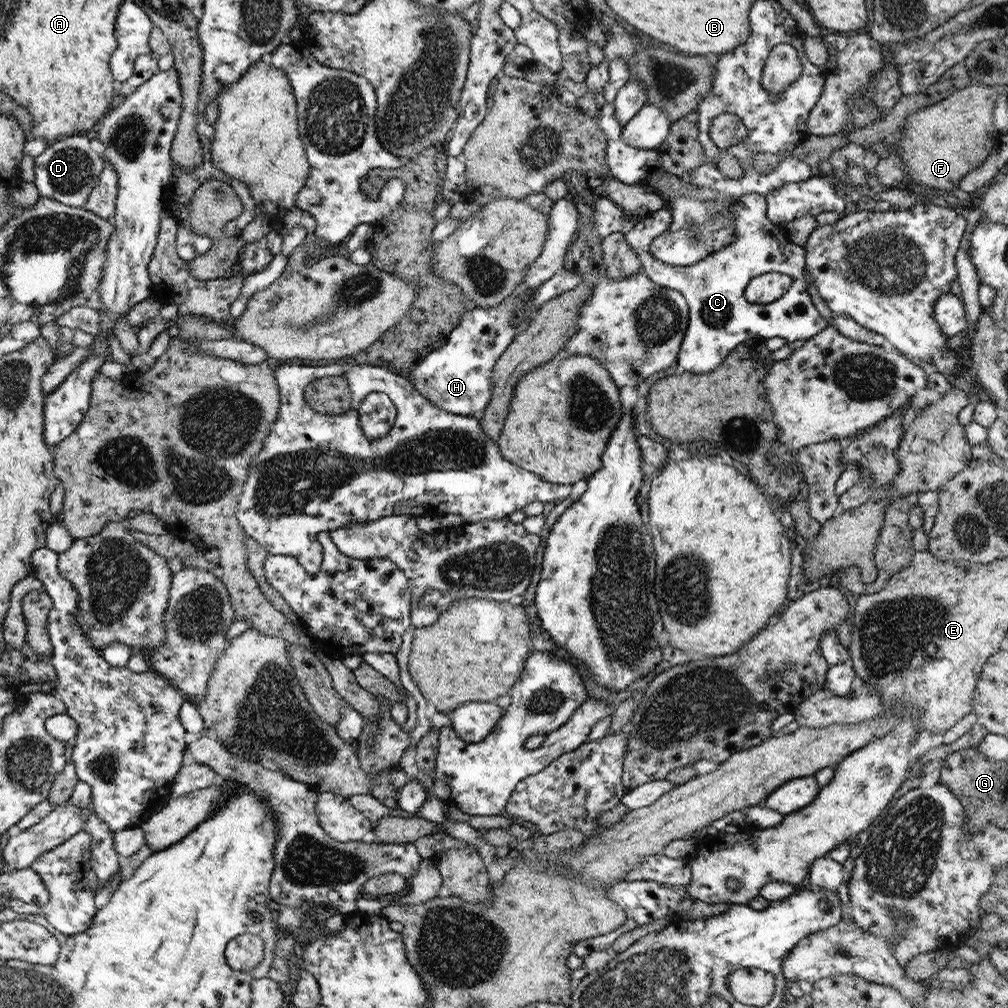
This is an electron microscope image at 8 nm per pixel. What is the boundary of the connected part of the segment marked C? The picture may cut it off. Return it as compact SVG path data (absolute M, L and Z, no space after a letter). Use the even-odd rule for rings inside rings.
M750 193L741 198L738 202L737 218L733 225L735 226L735 237L730 244L716 251L704 259L704 261L690 266L670 266L664 264L650 253L649 246L654 238L665 233L671 225L673 214L671 210L664 205L658 211L646 215L637 221L636 225L628 228L625 233L625 239L632 250L642 262L641 272L649 276L660 286L679 290L686 298L690 298L690 330L686 330L686 342L682 342L680 364L686 371L694 374L704 374L716 370L718 365L725 361L725 358L741 345L744 341L750 341L757 338L785 338L787 342L795 340L808 340L816 334L821 333L828 324L816 309L810 295L808 295L805 281L806 251L804 247L792 244L790 238L786 238L783 232L779 232L779 224L772 222L767 214L767 200L765 195ZM764 273L780 273L790 275L793 278L793 284L784 296L778 300L766 304L751 303L745 297L745 289L749 282Z

